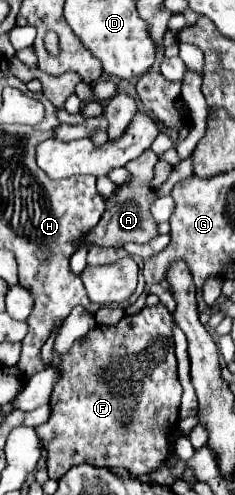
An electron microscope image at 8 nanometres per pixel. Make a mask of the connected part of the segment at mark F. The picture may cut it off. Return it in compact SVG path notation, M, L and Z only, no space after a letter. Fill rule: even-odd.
M157 303L153 307L145 307L141 309L137 315L127 315L123 317L117 325L109 327L109 325L97 325L95 329L91 329L85 337L73 341L73 345L69 347L67 355L59 355L53 349L53 357L51 357L51 365L59 371L59 381L53 385L53 393L51 393L51 417L47 423L39 425L35 431L43 443L43 449L47 451L47 471L51 479L59 479L61 475L65 475L73 465L79 463L91 463L97 467L109 467L109 469L125 469L131 477L139 477L145 473L153 473L165 459L167 459L167 443L169 443L169 433L175 427L177 419L179 419L179 401L181 401L181 383L177 379L177 359L175 359L175 345L173 345L173 315L167 311L167 307L163 303Z

